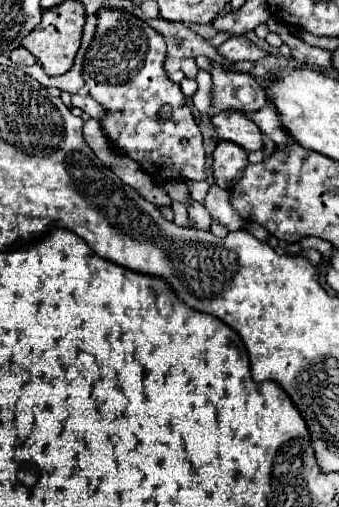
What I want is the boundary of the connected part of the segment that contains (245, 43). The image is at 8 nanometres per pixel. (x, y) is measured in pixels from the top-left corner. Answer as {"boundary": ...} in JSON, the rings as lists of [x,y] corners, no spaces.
{"boundary":[[[229,37],[225,43],[217,47],[217,53],[223,55],[227,61],[255,61],[259,57],[265,57],[265,53],[247,37]]]}

